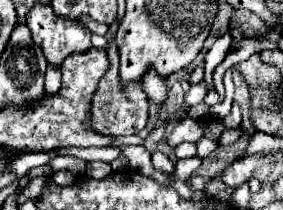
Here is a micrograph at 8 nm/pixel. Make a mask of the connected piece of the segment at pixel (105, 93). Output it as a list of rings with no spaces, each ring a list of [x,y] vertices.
[[[114,39],[108,41],[106,47],[110,69],[108,73],[100,79],[100,85],[92,97],[92,127],[104,135],[134,135],[144,129],[146,119],[148,119],[148,101],[146,95],[140,87],[140,83],[128,83],[128,87],[120,87],[120,57],[116,51]]]

